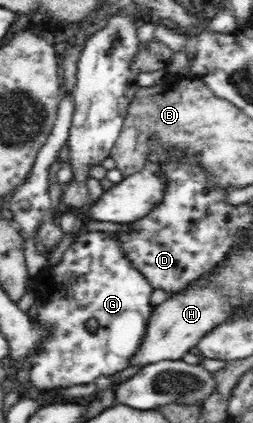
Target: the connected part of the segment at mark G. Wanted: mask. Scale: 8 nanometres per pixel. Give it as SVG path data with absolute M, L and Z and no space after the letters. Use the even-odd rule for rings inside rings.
M89 231L89 233L81 233L79 237L70 245L70 247L63 252L62 260L55 265L50 263L45 266L39 273L34 275L33 291L35 292L36 302L38 304L37 317L41 321L45 322L47 326L53 326L53 336L47 339L45 343L41 345L41 351L33 357L33 359L26 362L26 366L29 367L29 386L36 390L36 393L53 388L69 388L76 384L90 384L95 383L96 379L100 376L113 376L117 371L123 371L130 365L130 361L133 359L135 353L138 352L139 346L142 344L146 329L148 326L149 318L151 317L153 308L149 301L151 301L151 294L154 292L153 286L149 284L149 280L143 278L143 274L131 264L131 260L125 256L125 252L121 248L120 242L115 234L103 233L103 231ZM89 319L97 319L99 326L97 331L91 333L85 328L85 322Z

